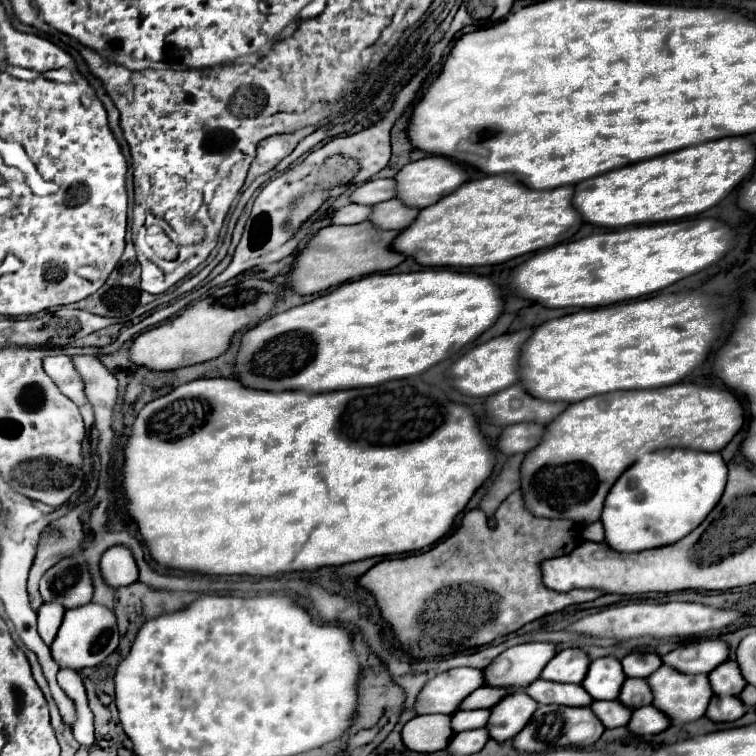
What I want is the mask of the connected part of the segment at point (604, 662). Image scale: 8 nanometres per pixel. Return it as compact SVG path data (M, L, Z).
M604 656L590 664L582 686L594 700L616 700L624 680L626 674L622 672L620 660L614 656Z

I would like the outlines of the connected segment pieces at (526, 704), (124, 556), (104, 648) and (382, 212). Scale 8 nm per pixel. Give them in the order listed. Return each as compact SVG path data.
M518 690L512 696L508 694L502 702L498 702L498 706L492 708L490 722L486 724L490 738L498 742L514 738L528 724L536 708L538 702L532 700L524 690Z
M126 546L108 548L102 556L100 568L106 584L114 590L138 580L138 566L134 562L132 552Z
M90 602L90 604L84 604L82 608L66 610L58 636L50 646L50 650L52 650L52 658L60 664L60 668L80 670L86 666L100 664L108 654L116 650L118 640L120 640L120 634L118 634L114 612L102 604Z
M394 198L394 200L386 200L378 206L372 206L370 220L384 230L404 230L416 220L418 212L420 212L420 208L406 206L402 200Z

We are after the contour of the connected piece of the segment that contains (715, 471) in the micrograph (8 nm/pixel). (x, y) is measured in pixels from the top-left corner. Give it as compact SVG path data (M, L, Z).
M664 448L642 456L626 472L622 472L622 476L614 482L614 486L606 496L604 512L600 520L604 524L608 546L618 552L638 552L638 550L674 544L678 538L684 538L696 526L700 526L700 522L718 504L726 486L726 476L728 476L726 462L720 454L714 454L714 452Z

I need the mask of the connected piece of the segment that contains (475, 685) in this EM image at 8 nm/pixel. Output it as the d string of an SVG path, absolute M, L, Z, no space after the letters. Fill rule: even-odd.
M452 668L448 672L442 672L436 678L432 678L418 694L416 712L418 714L454 714L460 708L462 700L470 696L470 692L478 690L480 686L484 686L484 672L478 668Z

